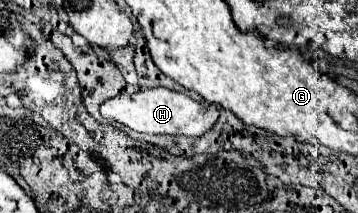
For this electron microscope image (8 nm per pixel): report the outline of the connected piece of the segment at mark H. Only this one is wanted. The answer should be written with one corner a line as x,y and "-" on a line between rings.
165,87
137,91
133,95
119,95
101,105
101,115
105,121
117,121
137,133
151,133
151,135
187,135
187,137
201,137
207,133
219,119
219,111
215,107
203,105
193,101
183,93
169,91

